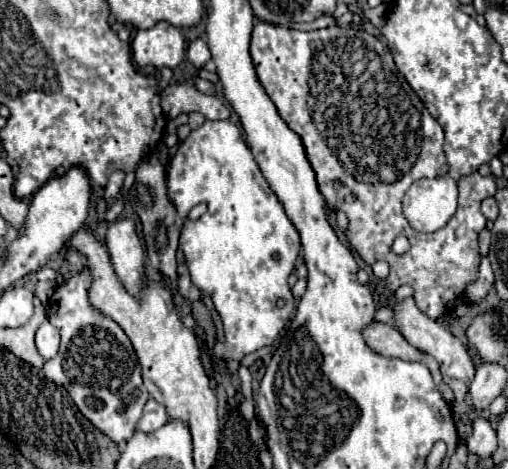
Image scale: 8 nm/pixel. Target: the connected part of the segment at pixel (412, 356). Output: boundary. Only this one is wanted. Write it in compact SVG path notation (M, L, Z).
M373 322L369 324L365 330L363 330L363 338L367 342L367 346L371 350L375 350L377 354L383 354L383 356L389 356L389 358L401 358L401 360L411 360L411 362L427 363L427 367L431 372L439 392L443 394L445 402L447 404L453 404L455 402L455 396L453 396L453 390L443 382L441 378L441 372L439 372L439 364L431 355L425 354L417 348L413 348L393 326L389 324L379 324L379 322Z

